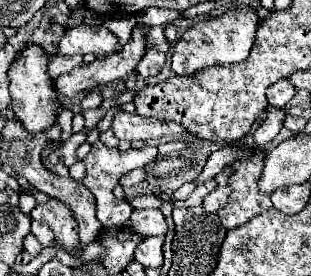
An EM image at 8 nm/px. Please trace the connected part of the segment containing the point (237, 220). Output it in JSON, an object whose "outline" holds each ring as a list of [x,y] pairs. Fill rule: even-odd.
{"outline":[[[267,150],[259,152],[257,156],[253,156],[249,160],[241,160],[241,162],[233,164],[235,174],[229,178],[231,196],[229,196],[227,206],[217,212],[221,224],[227,230],[243,226],[253,216],[271,208],[271,200],[267,196],[263,196],[255,186],[259,172],[263,170],[265,156],[267,156]]]}

